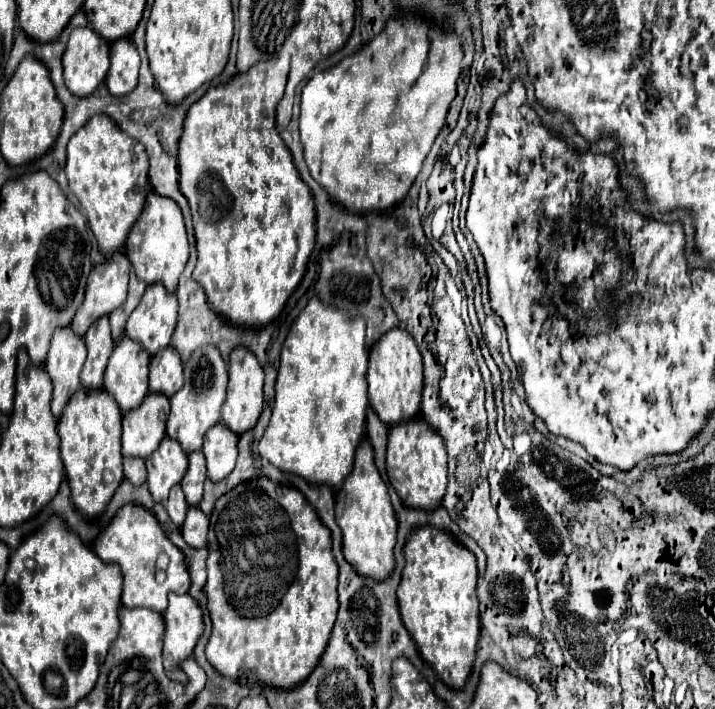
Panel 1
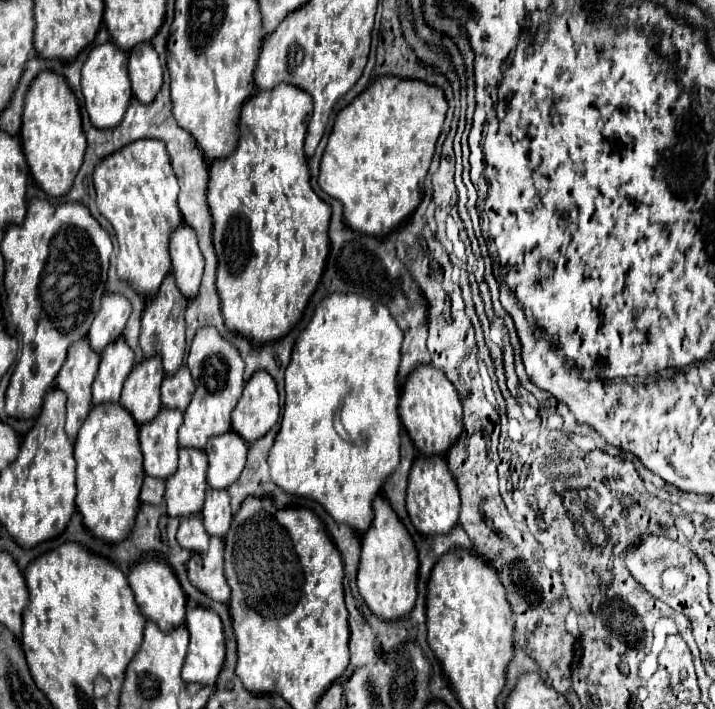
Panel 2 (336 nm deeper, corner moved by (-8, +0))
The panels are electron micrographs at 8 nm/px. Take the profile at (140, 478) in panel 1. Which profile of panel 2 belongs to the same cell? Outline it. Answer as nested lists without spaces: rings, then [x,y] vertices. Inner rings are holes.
[[[146,476],[142,492],[140,492],[140,500],[144,504],[160,504],[164,500],[164,480]]]

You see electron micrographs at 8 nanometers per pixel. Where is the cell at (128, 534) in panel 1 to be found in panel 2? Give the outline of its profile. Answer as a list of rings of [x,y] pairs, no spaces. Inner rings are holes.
[[[146,558],[146,562],[138,562],[138,566],[134,566],[128,572],[128,578],[130,578],[130,586],[134,590],[136,602],[140,606],[140,612],[144,614],[144,618],[156,622],[158,628],[166,630],[166,632],[184,624],[186,596],[184,596],[182,588],[178,586],[178,580],[174,578],[174,570],[170,570],[170,566],[166,566],[166,562],[154,562],[154,558]]]

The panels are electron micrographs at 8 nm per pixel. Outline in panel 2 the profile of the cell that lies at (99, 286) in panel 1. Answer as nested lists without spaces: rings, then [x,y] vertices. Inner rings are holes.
[[[106,294],[102,298],[102,308],[98,310],[90,332],[88,342],[100,354],[110,342],[122,336],[126,320],[130,316],[130,302],[122,294]]]

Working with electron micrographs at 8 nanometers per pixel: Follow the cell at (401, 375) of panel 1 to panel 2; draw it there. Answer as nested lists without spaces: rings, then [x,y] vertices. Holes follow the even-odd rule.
[[[432,364],[418,366],[418,370],[410,374],[410,382],[404,384],[400,396],[400,418],[414,446],[424,456],[448,454],[448,450],[458,442],[462,434],[462,402],[458,392],[452,382],[448,382],[446,374],[442,374]]]

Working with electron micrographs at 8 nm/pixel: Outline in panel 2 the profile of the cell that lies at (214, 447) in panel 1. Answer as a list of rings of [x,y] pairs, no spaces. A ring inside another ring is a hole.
[[[226,432],[220,436],[210,438],[206,444],[206,456],[208,456],[208,476],[206,482],[210,488],[226,488],[236,482],[236,478],[244,470],[246,454],[248,454],[248,442],[242,440],[234,432]]]

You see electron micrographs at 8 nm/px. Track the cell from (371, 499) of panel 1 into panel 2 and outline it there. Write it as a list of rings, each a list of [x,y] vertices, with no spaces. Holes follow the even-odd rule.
[[[382,496],[374,500],[374,522],[362,536],[362,556],[358,570],[358,590],[374,616],[396,622],[408,616],[416,604],[418,582],[418,556],[412,536],[392,510],[390,502]]]

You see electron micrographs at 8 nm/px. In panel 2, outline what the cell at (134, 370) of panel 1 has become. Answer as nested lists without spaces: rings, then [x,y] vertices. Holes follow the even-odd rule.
[[[158,356],[146,358],[140,362],[130,378],[126,380],[126,386],[122,390],[120,404],[134,414],[134,420],[138,424],[146,424],[156,418],[160,412],[160,384],[164,378],[162,370],[162,360]]]

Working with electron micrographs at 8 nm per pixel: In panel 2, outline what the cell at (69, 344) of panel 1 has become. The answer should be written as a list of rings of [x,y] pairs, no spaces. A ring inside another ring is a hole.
[[[86,338],[70,346],[70,354],[56,376],[56,388],[66,396],[66,434],[74,440],[86,416],[92,410],[92,382],[100,364],[100,354],[94,352]]]

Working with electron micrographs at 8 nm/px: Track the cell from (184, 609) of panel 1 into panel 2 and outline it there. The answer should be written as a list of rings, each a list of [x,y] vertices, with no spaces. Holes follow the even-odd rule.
[[[188,606],[186,628],[190,632],[190,646],[188,646],[188,656],[186,656],[186,662],[182,668],[182,678],[186,682],[196,682],[202,686],[216,686],[218,674],[220,674],[224,658],[226,658],[224,632],[222,632],[222,622],[220,622],[218,614],[212,610],[206,610],[202,606]]]

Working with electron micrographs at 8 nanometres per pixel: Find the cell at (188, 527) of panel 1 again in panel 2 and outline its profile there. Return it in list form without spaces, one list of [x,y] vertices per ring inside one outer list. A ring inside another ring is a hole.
[[[210,538],[210,548],[204,556],[194,554],[188,560],[188,580],[216,602],[228,604],[230,586],[224,576],[224,540]]]

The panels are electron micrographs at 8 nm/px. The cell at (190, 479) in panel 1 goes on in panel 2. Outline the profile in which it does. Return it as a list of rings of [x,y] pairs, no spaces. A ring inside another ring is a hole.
[[[206,490],[206,504],[202,510],[202,520],[206,532],[210,536],[224,538],[230,524],[232,524],[232,510],[230,510],[230,496],[226,490]]]

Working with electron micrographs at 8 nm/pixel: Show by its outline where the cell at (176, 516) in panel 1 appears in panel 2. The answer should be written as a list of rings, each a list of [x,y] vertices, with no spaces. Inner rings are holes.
[[[200,516],[182,518],[182,526],[178,528],[178,544],[182,548],[186,548],[190,552],[206,554],[208,540],[210,540],[210,536],[206,534],[206,530],[202,526],[202,518]]]

